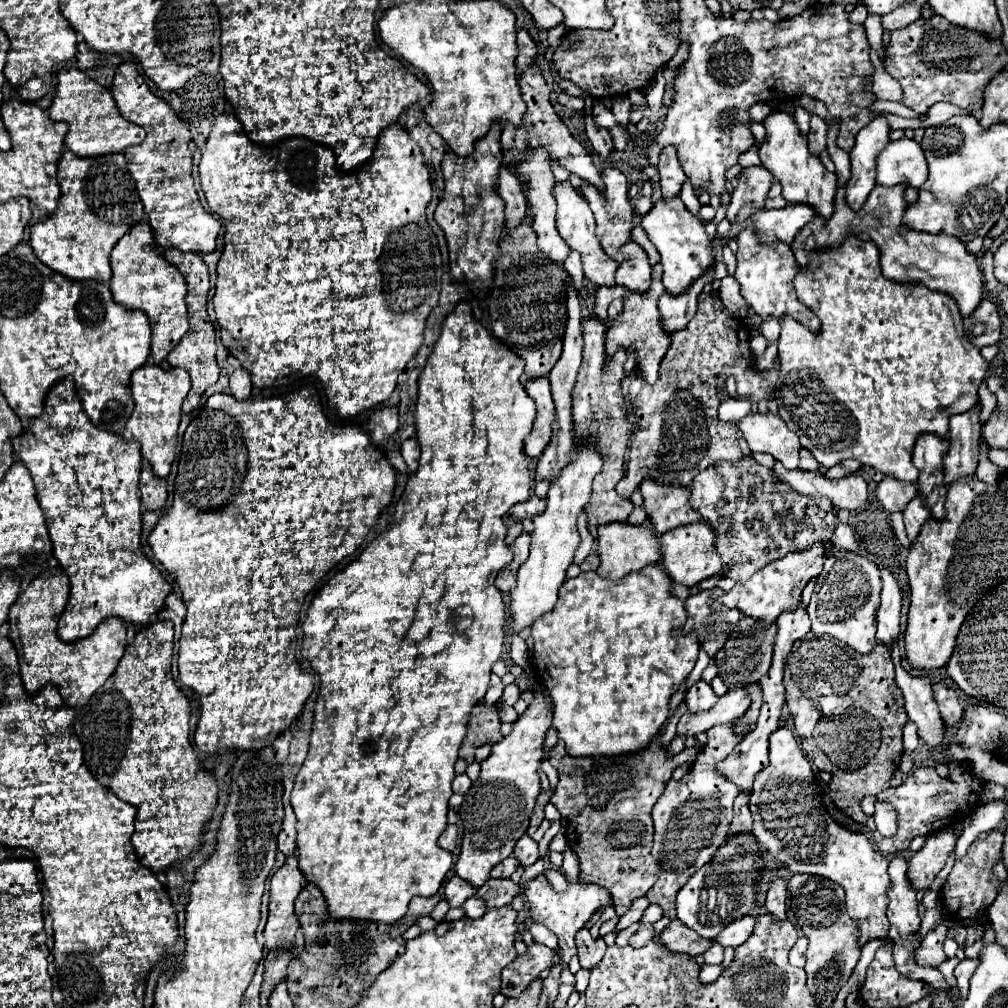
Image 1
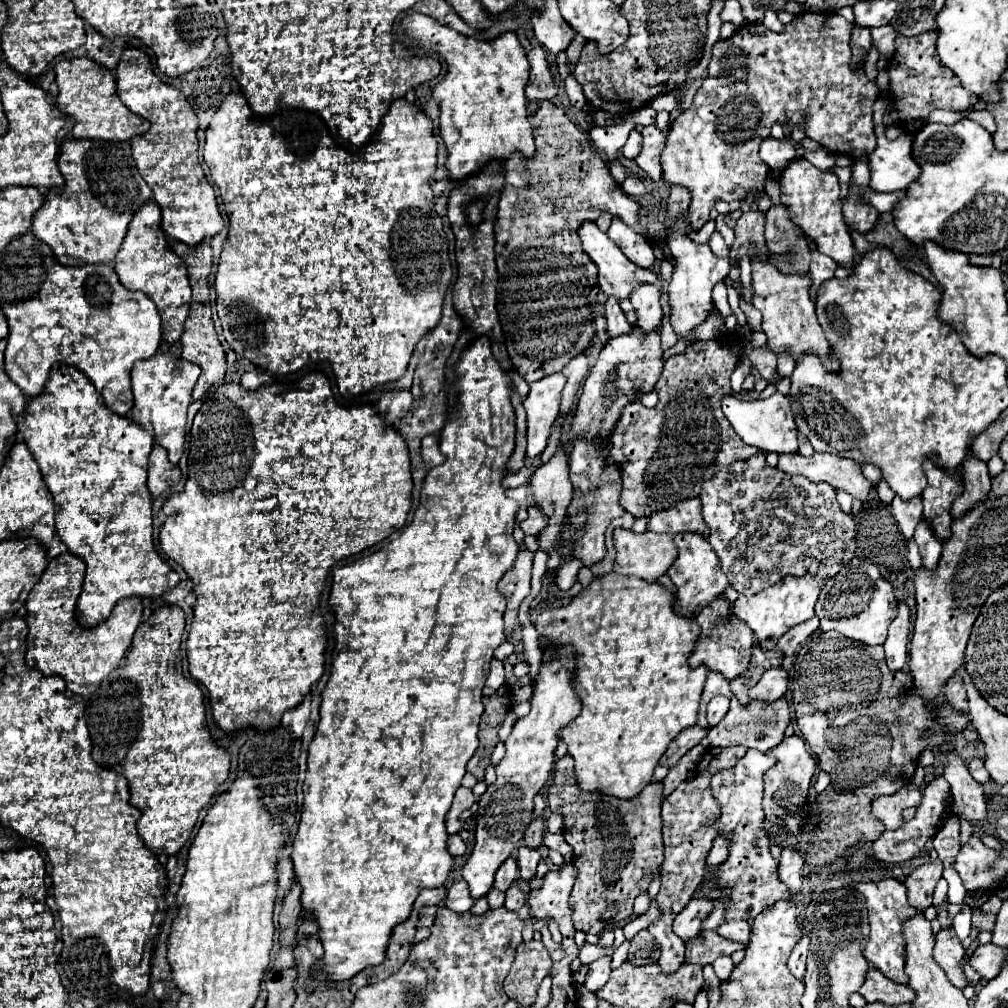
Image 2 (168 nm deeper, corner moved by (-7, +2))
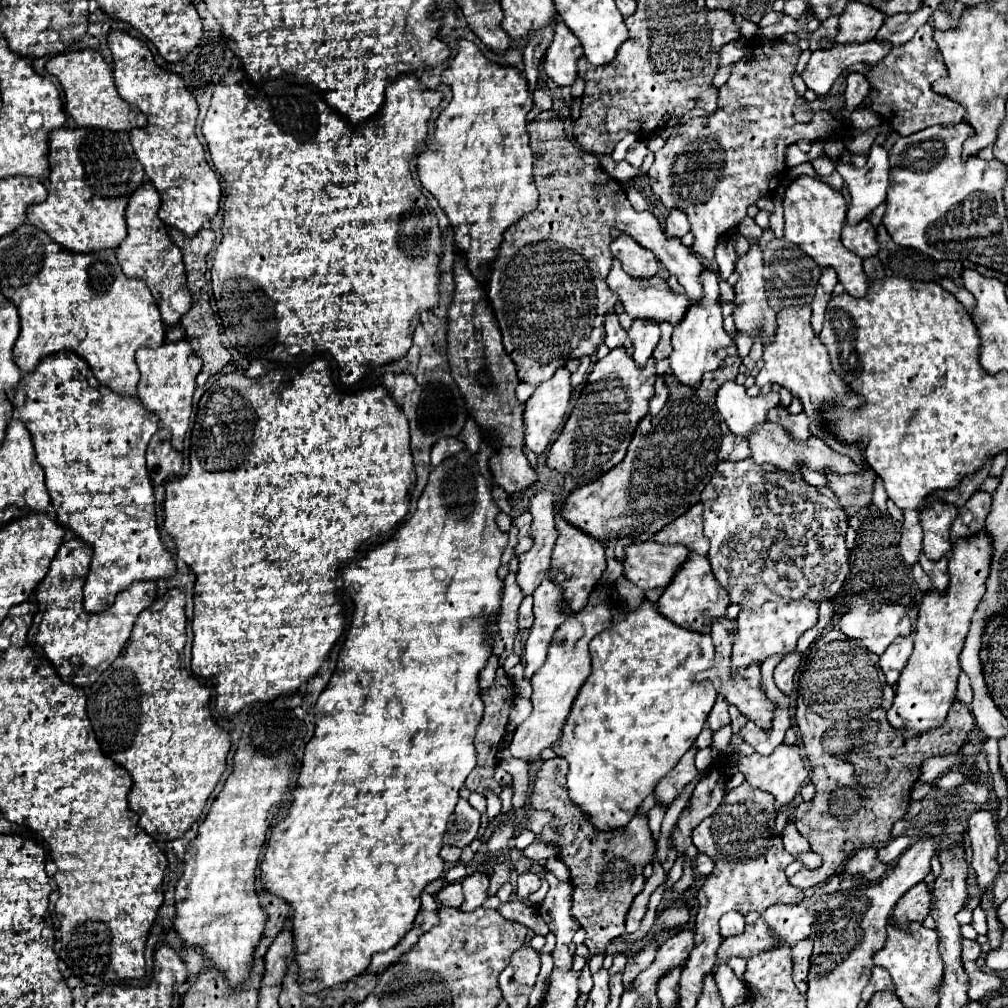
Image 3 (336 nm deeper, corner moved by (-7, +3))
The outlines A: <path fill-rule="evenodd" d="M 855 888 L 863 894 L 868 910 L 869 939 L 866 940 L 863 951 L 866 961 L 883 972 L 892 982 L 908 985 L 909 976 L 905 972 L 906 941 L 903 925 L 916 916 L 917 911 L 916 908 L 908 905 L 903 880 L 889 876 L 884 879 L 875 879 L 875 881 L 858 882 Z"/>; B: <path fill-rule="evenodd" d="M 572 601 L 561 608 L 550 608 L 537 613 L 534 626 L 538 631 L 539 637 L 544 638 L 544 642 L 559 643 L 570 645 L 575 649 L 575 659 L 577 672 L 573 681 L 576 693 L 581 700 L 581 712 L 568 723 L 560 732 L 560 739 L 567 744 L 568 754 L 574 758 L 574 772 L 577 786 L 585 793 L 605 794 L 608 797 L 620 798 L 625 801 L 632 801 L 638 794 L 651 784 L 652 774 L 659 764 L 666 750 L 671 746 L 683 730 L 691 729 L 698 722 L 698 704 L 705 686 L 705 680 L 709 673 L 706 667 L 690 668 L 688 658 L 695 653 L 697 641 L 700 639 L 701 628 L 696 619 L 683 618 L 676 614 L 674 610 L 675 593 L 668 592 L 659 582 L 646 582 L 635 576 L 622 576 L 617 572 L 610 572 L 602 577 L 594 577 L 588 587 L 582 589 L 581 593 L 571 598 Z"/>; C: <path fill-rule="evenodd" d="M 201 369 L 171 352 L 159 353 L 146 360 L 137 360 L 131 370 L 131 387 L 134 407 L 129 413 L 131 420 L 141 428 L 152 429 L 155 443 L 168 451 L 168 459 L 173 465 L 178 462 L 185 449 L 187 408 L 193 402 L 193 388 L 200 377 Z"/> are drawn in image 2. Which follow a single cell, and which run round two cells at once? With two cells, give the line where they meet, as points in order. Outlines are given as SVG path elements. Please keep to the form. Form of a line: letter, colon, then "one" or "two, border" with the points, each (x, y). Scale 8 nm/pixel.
A: one
B: one
C: one

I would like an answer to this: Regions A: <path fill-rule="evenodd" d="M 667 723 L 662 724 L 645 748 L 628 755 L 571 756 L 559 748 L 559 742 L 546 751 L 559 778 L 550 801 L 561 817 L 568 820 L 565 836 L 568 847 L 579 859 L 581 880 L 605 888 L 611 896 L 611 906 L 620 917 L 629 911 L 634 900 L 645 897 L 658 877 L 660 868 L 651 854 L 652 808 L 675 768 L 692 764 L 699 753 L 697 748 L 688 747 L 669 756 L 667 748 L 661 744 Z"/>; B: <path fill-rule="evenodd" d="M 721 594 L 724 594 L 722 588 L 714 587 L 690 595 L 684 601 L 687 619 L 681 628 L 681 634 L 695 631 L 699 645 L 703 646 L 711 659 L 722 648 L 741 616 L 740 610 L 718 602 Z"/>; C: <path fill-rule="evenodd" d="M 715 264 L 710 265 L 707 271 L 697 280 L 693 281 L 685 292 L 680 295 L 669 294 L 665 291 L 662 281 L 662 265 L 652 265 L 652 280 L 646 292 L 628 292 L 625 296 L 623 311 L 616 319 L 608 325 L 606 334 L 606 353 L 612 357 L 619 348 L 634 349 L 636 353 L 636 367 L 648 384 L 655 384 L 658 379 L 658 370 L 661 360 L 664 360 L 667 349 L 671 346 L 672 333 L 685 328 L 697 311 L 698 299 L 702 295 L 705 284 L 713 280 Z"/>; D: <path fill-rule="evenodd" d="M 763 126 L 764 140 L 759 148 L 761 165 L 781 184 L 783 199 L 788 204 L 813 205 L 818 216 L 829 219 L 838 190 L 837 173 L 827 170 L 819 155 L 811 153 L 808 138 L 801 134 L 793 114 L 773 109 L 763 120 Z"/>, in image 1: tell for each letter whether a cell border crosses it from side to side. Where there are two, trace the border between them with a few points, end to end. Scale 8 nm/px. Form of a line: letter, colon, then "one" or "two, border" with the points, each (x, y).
A: one
B: one
C: two, border (665, 292), (658, 298), (657, 304), (662, 324), (671, 333)
D: one

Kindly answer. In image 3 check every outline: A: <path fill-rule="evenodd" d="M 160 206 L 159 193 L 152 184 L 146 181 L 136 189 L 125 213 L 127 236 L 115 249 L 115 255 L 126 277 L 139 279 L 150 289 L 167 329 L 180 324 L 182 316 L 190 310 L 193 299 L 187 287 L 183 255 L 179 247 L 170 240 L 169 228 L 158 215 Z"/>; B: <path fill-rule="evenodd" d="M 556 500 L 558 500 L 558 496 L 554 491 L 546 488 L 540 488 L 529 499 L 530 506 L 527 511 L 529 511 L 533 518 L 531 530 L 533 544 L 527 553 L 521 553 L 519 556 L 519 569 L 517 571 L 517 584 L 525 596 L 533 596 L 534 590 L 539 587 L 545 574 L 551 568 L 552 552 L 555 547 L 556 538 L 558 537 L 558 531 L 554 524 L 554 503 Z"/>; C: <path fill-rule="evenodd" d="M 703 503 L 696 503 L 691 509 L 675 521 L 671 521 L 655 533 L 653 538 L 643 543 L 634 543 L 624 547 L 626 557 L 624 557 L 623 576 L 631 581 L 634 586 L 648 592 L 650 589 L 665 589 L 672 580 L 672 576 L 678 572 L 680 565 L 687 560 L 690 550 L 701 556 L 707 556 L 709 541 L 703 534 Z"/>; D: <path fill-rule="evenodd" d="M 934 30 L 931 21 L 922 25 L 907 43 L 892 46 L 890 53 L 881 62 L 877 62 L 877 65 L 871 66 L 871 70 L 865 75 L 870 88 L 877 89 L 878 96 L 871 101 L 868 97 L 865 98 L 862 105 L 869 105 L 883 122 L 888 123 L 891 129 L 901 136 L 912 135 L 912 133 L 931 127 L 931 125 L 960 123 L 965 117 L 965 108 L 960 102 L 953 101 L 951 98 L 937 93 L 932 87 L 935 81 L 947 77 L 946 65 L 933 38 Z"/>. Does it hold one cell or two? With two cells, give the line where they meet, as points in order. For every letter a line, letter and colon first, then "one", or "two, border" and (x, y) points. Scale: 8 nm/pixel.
A: one
B: one
C: two, border (652, 540), (661, 543), (683, 544), (689, 550)
D: one

